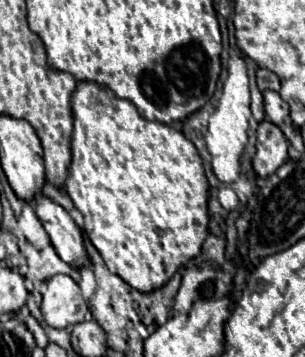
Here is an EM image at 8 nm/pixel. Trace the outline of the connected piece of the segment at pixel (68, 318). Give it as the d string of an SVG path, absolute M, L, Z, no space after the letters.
M56 274L48 280L42 294L42 314L54 328L66 328L84 320L88 304L80 292L80 286L66 274Z

